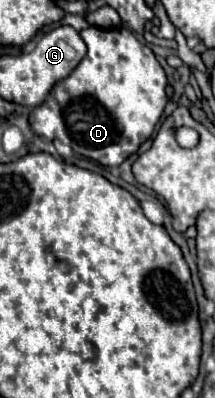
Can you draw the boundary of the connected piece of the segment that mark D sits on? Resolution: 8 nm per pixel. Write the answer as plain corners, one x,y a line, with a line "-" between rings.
87,27
79,31
81,39
87,45
87,55
81,59
77,69
63,81
59,81
47,101
33,109
29,123
37,135
47,139
59,139
73,147
77,155
99,161
101,165
121,165
129,155
133,155
143,141
147,141
167,105
167,77
163,67
155,59
153,51
143,45
129,29
101,29

